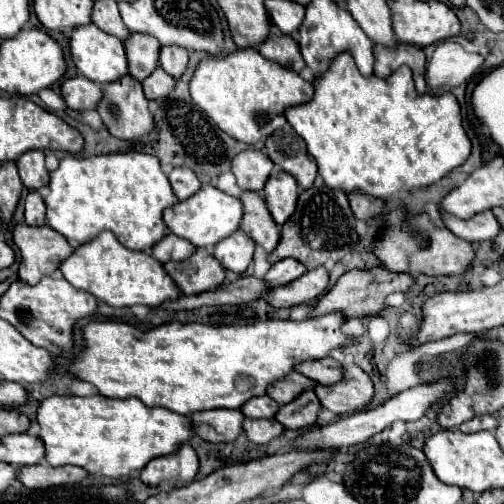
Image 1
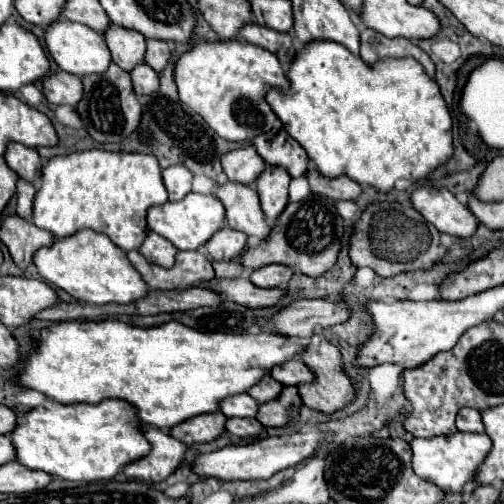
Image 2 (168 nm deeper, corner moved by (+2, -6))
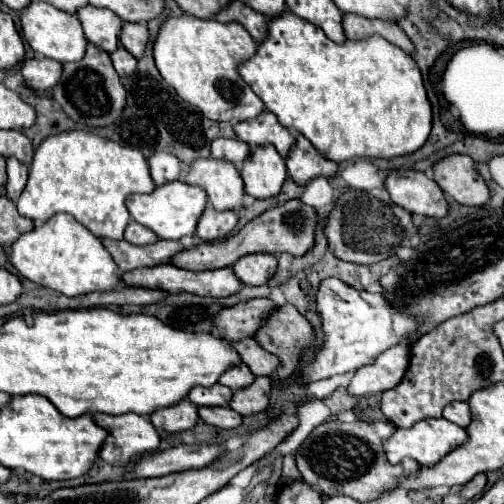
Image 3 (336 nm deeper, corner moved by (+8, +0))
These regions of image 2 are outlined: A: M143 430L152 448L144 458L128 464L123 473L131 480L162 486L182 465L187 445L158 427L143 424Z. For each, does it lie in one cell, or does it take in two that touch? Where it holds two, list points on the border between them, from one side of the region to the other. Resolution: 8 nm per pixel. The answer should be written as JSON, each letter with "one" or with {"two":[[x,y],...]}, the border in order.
{"A":"one"}

